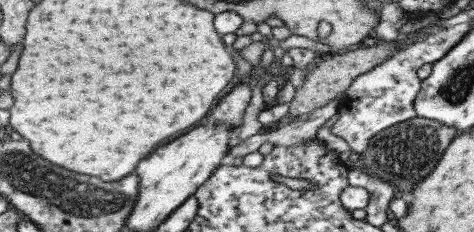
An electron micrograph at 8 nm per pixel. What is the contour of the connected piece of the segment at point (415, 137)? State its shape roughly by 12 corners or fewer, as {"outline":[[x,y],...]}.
{"outline":[[415,116],[371,137],[361,168],[409,192],[455,132]]}

